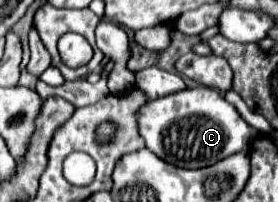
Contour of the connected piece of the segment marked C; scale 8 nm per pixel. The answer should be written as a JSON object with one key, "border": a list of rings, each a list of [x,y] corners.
{"border":[[[185,88],[181,92],[157,98],[157,100],[149,100],[145,102],[139,110],[137,110],[137,128],[139,128],[139,136],[145,140],[145,146],[157,154],[161,160],[179,166],[179,168],[205,168],[205,166],[213,166],[215,162],[237,154],[241,150],[249,150],[251,142],[257,138],[257,130],[251,128],[235,110],[235,106],[231,106],[217,90],[213,88]]]}

